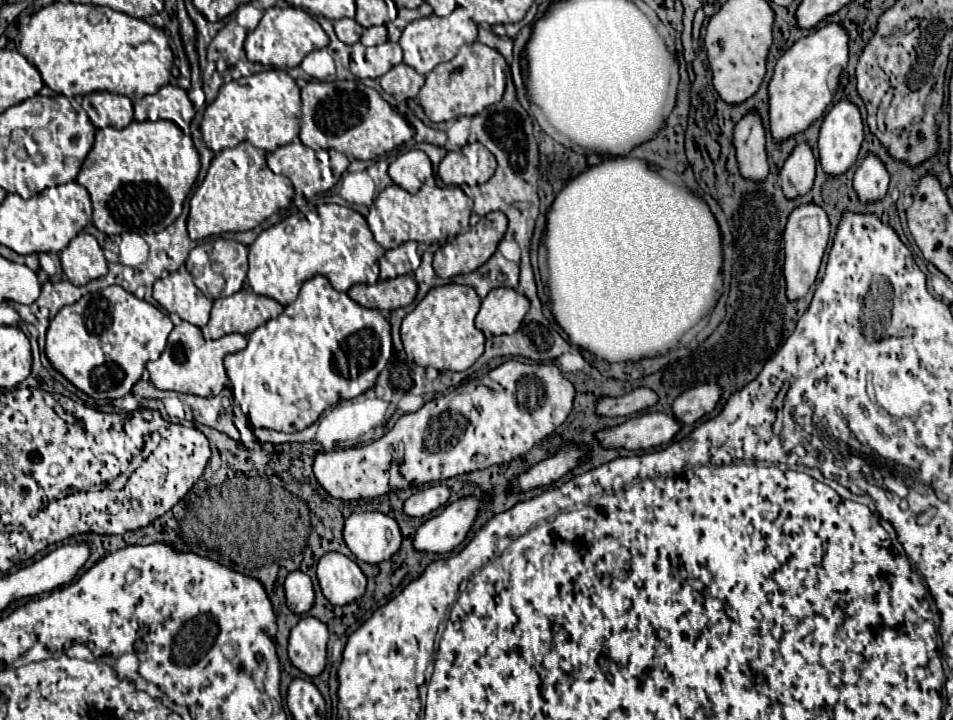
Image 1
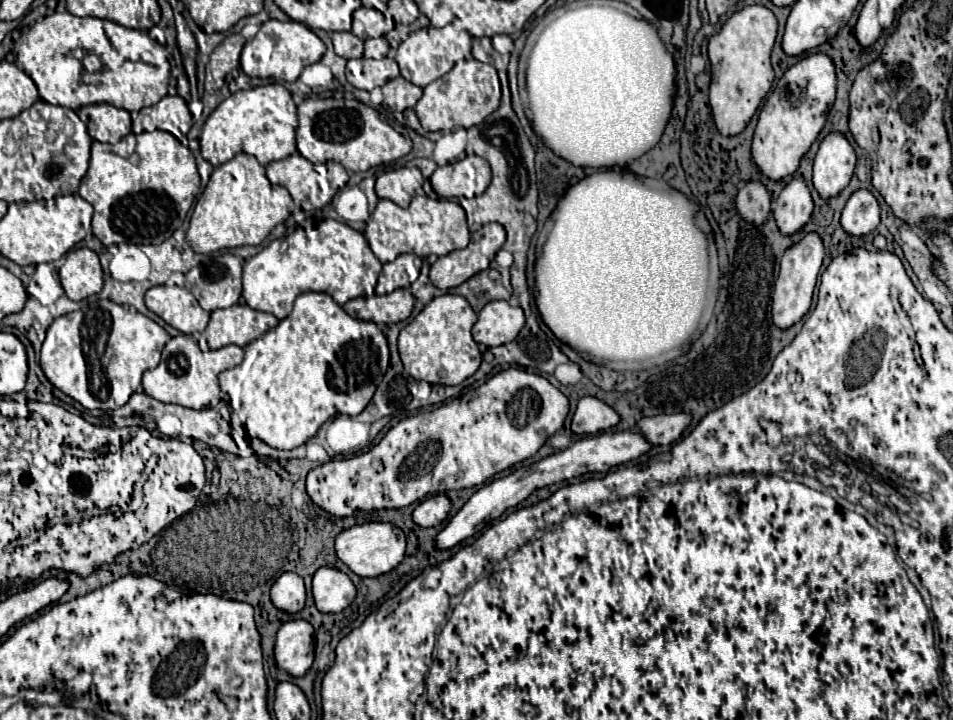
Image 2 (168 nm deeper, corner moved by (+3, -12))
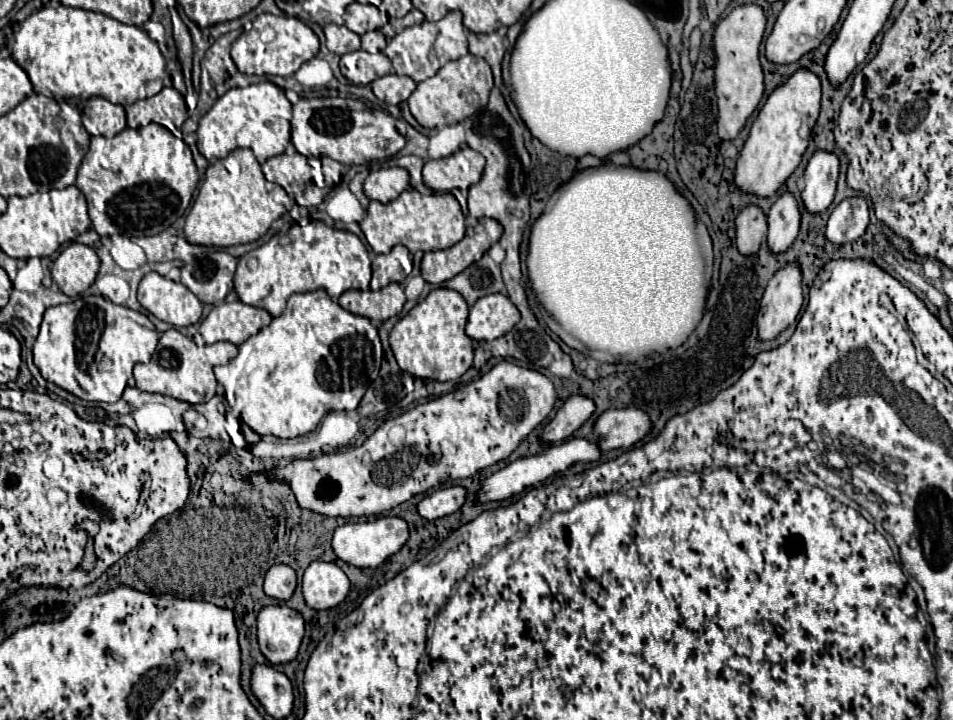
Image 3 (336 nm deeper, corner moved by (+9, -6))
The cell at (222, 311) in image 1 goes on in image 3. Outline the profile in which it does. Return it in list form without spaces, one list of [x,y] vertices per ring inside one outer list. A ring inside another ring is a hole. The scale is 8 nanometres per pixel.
[[[220,302],[212,308],[212,312],[202,320],[200,334],[206,344],[214,344],[220,340],[228,340],[240,346],[244,340],[254,336],[260,328],[268,326],[272,316],[262,310],[242,302]]]

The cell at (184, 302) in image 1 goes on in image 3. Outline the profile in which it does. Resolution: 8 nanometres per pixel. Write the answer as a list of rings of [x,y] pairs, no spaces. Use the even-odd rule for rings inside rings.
[[[158,272],[142,278],[138,302],[158,320],[176,328],[196,324],[202,316],[202,302],[180,282],[172,282]]]

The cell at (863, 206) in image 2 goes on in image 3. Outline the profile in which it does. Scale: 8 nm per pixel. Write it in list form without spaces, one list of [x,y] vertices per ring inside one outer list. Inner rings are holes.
[[[862,196],[842,200],[830,214],[826,224],[826,238],[832,244],[854,242],[868,228],[868,204]]]

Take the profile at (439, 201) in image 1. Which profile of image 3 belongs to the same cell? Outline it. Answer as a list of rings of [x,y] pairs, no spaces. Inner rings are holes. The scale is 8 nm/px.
[[[412,188],[404,190],[398,200],[390,204],[370,202],[360,228],[376,254],[388,254],[396,244],[406,246],[412,254],[418,250],[444,250],[460,242],[466,234],[464,212],[452,194],[420,194]]]

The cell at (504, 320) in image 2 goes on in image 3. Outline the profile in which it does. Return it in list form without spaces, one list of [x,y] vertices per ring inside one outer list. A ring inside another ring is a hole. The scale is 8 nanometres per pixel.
[[[488,294],[470,308],[466,334],[472,340],[496,340],[508,334],[518,320],[520,312],[506,296]]]

